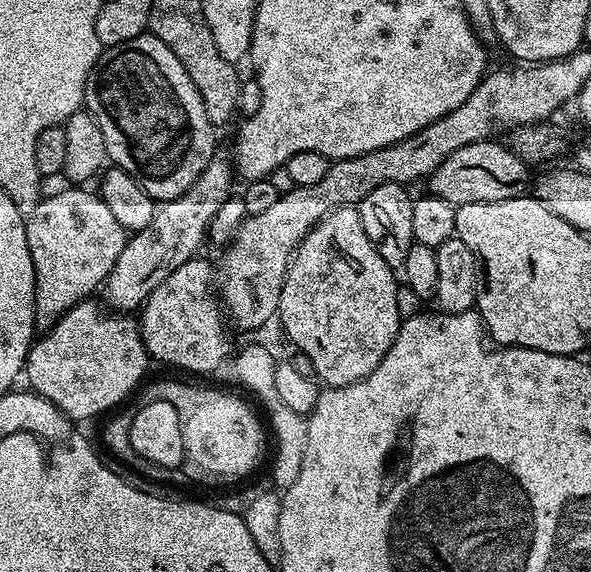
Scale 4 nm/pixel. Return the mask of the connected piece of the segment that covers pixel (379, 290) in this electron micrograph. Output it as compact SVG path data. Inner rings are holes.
M345 206L336 208L332 212L327 212L315 226L308 231L304 241L297 246L292 257L292 263L288 265L288 273L284 279L282 286L282 298L280 299L280 310L278 313L278 321L284 327L284 332L297 344L299 351L306 357L310 358L310 362L314 366L316 376L319 377L327 387L341 388L347 384L358 382L362 378L366 378L366 374L370 374L370 370L374 370L374 366L378 366L378 362L382 362L382 358L386 354L386 350L390 350L390 346L394 342L394 338L398 334L402 317L398 314L398 302L396 301L396 290L398 287L397 273L382 258L382 254L378 254L378 250L374 250L374 242L370 242L370 238L366 238L366 230L362 230L362 218L360 217L360 209L356 206Z

